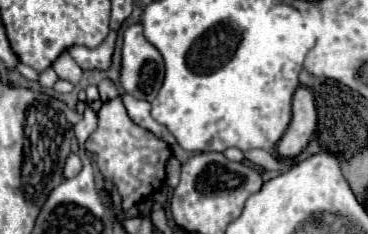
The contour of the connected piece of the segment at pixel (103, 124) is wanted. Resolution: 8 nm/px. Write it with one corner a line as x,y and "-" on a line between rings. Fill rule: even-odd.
121,96
105,102
101,110
97,112
99,126
97,130
87,138
85,150
91,154
97,154
97,166
101,174
115,182
123,202
123,210
127,212
135,204
139,204
149,194
157,192
165,180
165,164
169,160
169,146
153,136
149,130
135,126
125,110
125,104

